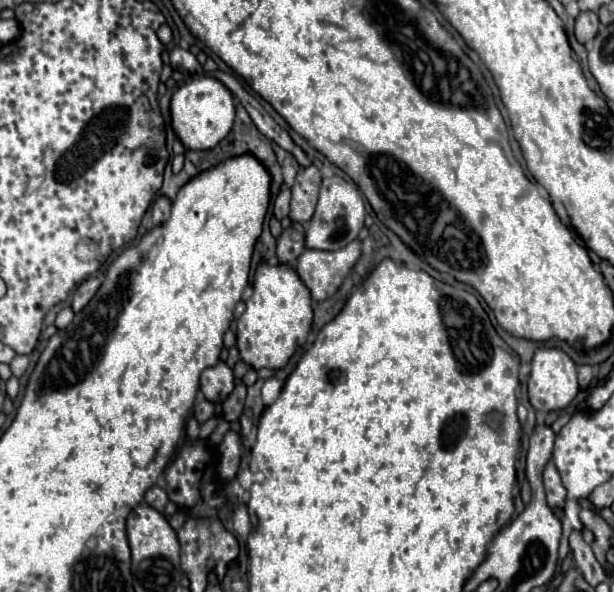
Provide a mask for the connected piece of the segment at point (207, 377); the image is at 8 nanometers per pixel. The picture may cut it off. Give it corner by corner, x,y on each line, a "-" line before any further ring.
218,361
214,367
204,369
200,375
200,389
210,401
224,401
234,389
232,369
224,361

